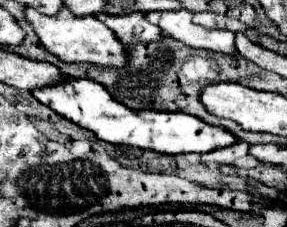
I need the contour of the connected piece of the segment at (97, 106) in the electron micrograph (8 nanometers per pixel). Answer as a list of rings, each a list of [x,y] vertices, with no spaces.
[[[68,78],[64,84],[42,88],[32,92],[36,100],[50,106],[54,112],[64,116],[66,120],[72,120],[74,124],[94,132],[100,140],[120,146],[134,146],[142,150],[154,150],[160,154],[186,154],[186,152],[210,152],[218,150],[220,146],[232,146],[232,142],[240,142],[234,134],[228,134],[228,130],[220,126],[212,126],[206,122],[200,122],[200,118],[192,118],[188,114],[180,112],[156,112],[156,110],[128,110],[124,104],[116,102],[104,86],[90,80],[76,80]]]

